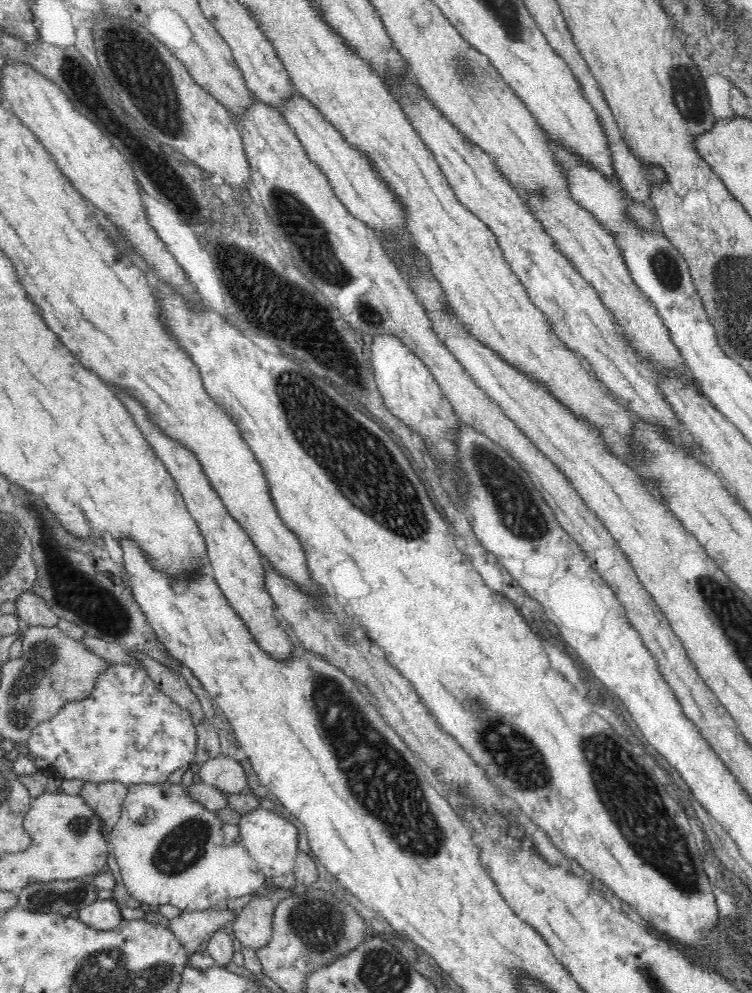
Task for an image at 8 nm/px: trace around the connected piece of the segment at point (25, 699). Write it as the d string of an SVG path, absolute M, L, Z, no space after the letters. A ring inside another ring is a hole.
M29 625L26 634L21 637L23 655L20 656L20 672L14 684L10 686L10 696L16 698L22 708L12 714L12 724L18 728L12 740L19 748L23 740L37 724L53 717L66 701L77 701L88 697L98 674L106 668L106 662L96 653L90 652L81 641L74 640L57 627Z

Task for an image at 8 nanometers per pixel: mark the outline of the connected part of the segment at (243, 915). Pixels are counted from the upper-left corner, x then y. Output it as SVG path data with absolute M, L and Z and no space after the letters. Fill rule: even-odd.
M266 895L252 897L232 922L235 938L254 950L268 944L274 911L274 902Z

